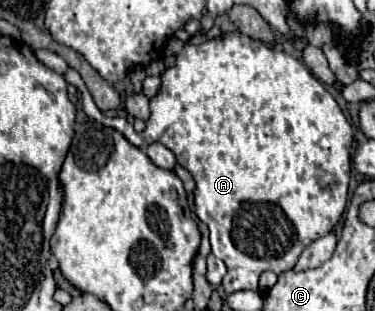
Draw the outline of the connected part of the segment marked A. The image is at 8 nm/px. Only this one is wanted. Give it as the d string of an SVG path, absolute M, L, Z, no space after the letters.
M240 32L230 34L224 40L208 40L204 44L198 46L184 46L182 52L176 56L176 64L172 68L168 68L162 74L162 84L158 94L150 100L150 118L146 122L144 132L136 132L133 125L130 124L126 118L121 117L107 117L95 105L95 102L82 80L80 74L72 69L63 74L65 80L77 87L80 94L80 100L83 111L95 121L101 123L103 126L114 128L121 134L126 136L126 140L130 144L134 144L136 148L144 150L148 144L152 142L160 142L164 144L168 150L174 152L176 160L180 166L184 166L194 182L196 182L196 190L194 190L194 206L196 206L196 216L200 218L200 222L204 222L210 230L210 244L212 244L212 254L216 258L220 258L228 272L222 280L222 290L224 292L238 292L238 290L258 290L258 280L262 276L262 272L272 270L276 274L284 272L284 268L294 268L300 252L316 238L328 234L336 222L340 220L344 208L346 208L346 200L348 200L348 182L350 182L350 150L352 150L352 142L354 142L354 130L348 124L346 116L342 114L338 102L334 100L334 96L324 88L324 84L314 78L310 74L310 70L296 58L292 58L290 54L284 54L282 50L270 48L264 42L252 40L248 36L242 36Z

